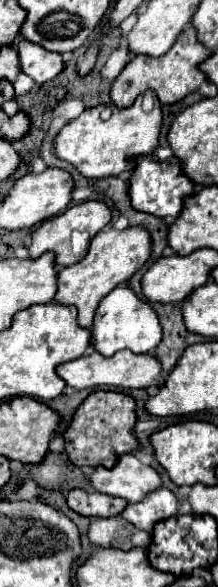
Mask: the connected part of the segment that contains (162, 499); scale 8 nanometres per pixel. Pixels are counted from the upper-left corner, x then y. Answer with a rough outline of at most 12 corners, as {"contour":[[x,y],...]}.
{"contour":[[148,492],[120,516],[150,532],[176,514],[174,492]]}

